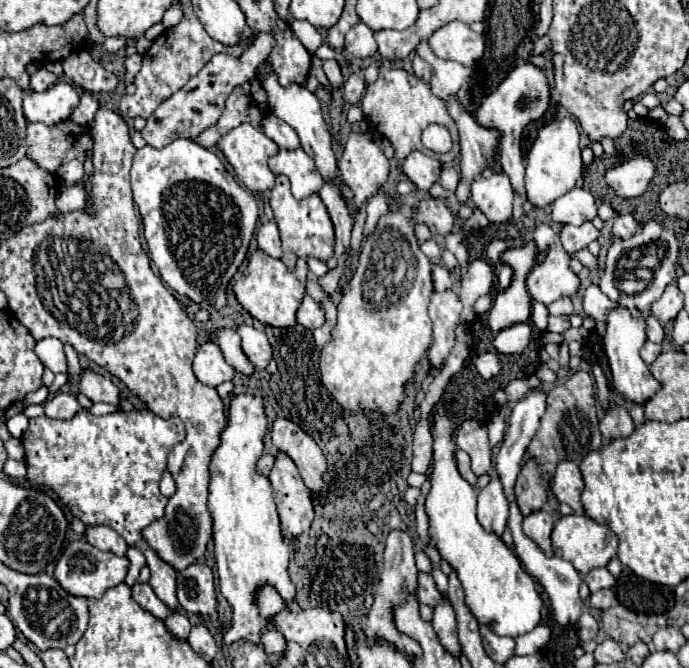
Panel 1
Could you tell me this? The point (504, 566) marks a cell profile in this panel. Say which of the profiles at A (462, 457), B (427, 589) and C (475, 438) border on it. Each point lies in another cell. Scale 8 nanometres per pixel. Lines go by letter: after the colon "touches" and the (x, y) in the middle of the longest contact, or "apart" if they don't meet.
A: touches (461, 474)
B: apart
C: touches (455, 440)

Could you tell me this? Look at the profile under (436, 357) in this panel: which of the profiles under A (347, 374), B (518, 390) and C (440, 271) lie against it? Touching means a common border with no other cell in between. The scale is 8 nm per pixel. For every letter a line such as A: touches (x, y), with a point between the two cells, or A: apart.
A: touches (431, 323)
B: apart
C: touches (444, 290)

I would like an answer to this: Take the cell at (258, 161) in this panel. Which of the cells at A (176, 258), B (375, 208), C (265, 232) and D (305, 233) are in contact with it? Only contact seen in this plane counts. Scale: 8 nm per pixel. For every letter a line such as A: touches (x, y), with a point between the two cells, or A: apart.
A: touches (245, 187)
B: apart
C: apart
D: touches (273, 185)

